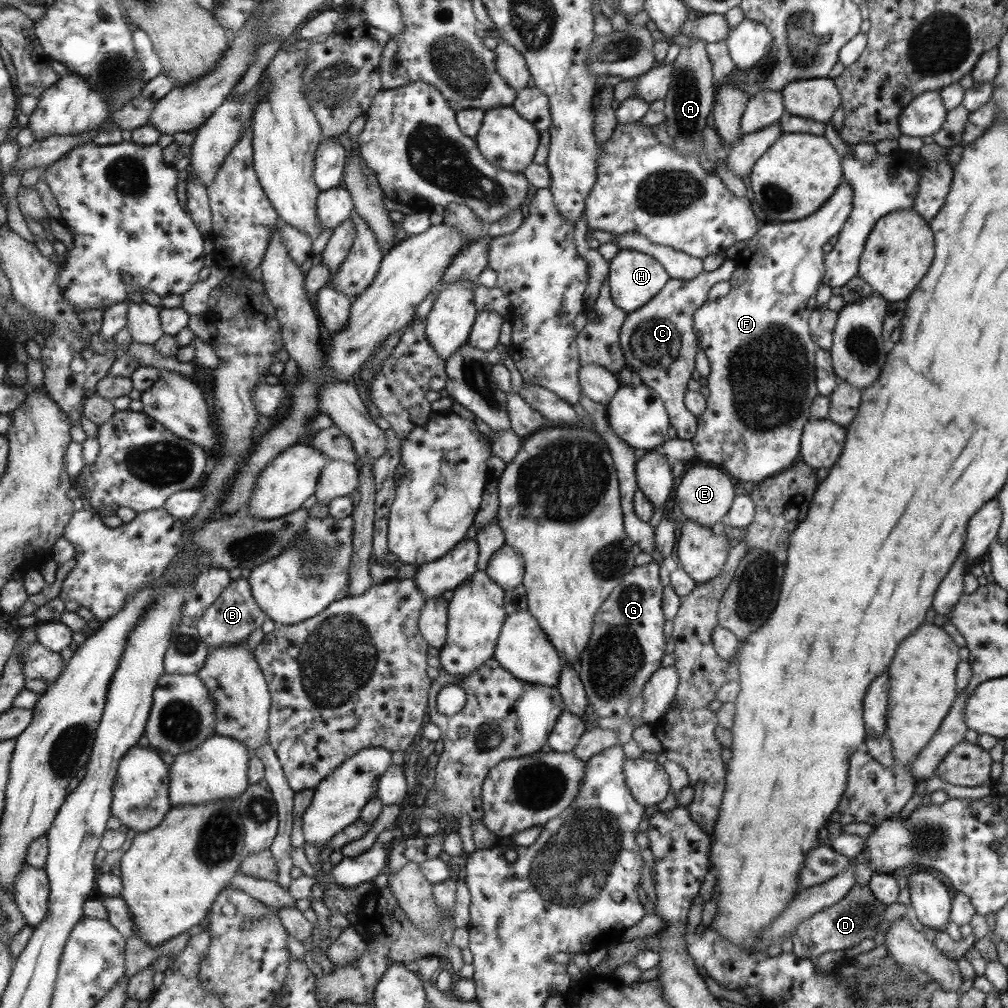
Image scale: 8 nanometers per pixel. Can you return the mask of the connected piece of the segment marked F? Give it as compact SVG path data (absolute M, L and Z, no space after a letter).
M850 182L845 183L836 189L831 199L818 210L818 212L811 214L810 217L801 218L799 221L786 222L786 223L768 223L760 229L760 234L756 233L754 237L748 239L747 245L740 251L734 252L735 271L732 278L729 280L731 284L730 292L718 300L708 300L697 311L695 318L696 332L702 336L700 346L703 347L706 356L710 363L710 374L705 383L710 391L710 396L707 398L707 408L704 414L697 417L699 420L698 433L691 441L694 446L695 453L700 460L710 465L715 465L721 470L726 470L728 474L732 474L736 478L744 482L753 482L760 484L770 477L775 477L778 472L788 470L786 466L792 466L794 460L798 460L798 452L802 446L800 445L800 438L803 438L803 431L810 418L810 406L814 403L814 399L818 397L818 378L814 374L814 352L816 344L812 342L813 336L808 332L808 316L810 312L817 309L816 306L816 292L822 284L822 276L826 276L824 272L824 252L822 246L834 236L840 234L843 226L846 224L851 210L854 208L855 192L854 187Z

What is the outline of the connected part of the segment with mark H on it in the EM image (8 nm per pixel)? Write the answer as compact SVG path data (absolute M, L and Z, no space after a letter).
M620 248L608 262L609 275L606 278L611 288L613 303L627 313L642 308L648 301L658 296L664 285L671 280L671 275L667 273L662 263L641 251Z

